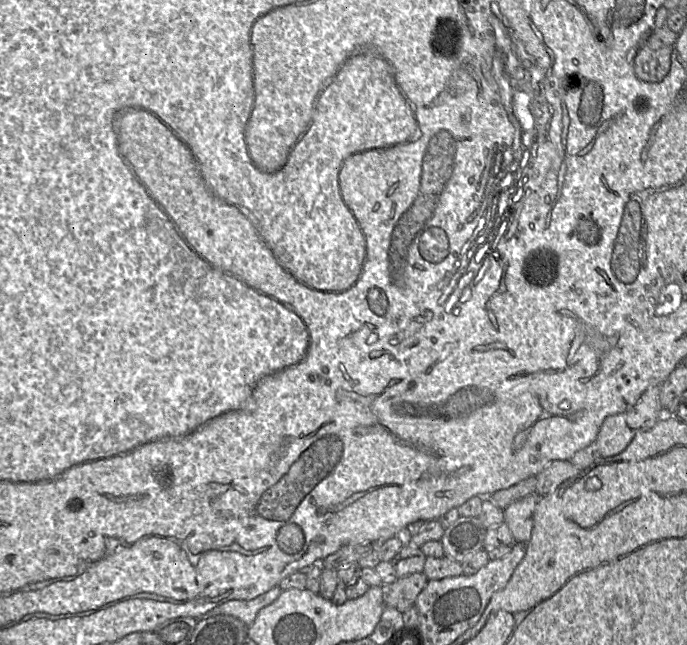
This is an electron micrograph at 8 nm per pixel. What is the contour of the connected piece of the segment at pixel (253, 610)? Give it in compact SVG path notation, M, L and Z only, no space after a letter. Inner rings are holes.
M275 586L251 600L229 600L210 610L205 617L219 614L231 615L250 626L259 611L274 602L281 592L282 589L279 586Z

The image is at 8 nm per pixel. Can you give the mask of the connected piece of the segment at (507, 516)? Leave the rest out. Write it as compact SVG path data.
M527 495L504 510L504 522L509 527L515 542L525 543L530 540L533 528L533 516L538 502L538 496Z

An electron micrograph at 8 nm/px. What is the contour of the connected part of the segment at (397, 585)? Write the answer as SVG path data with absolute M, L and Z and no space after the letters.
M424 572L399 577L392 583L382 584L382 596L385 606L403 613L414 606L419 593L424 589L428 578Z

